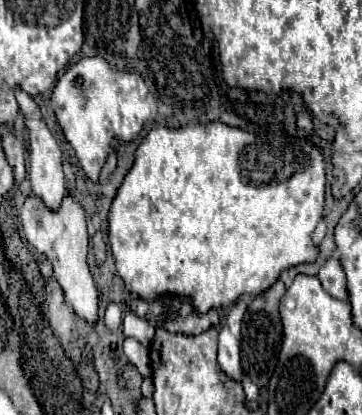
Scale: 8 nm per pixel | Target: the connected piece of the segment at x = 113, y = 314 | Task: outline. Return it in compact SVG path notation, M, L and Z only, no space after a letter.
M110 306L106 308L106 316L104 316L104 322L110 330L118 330L120 328L120 322L122 322L122 312L116 308L116 306Z

